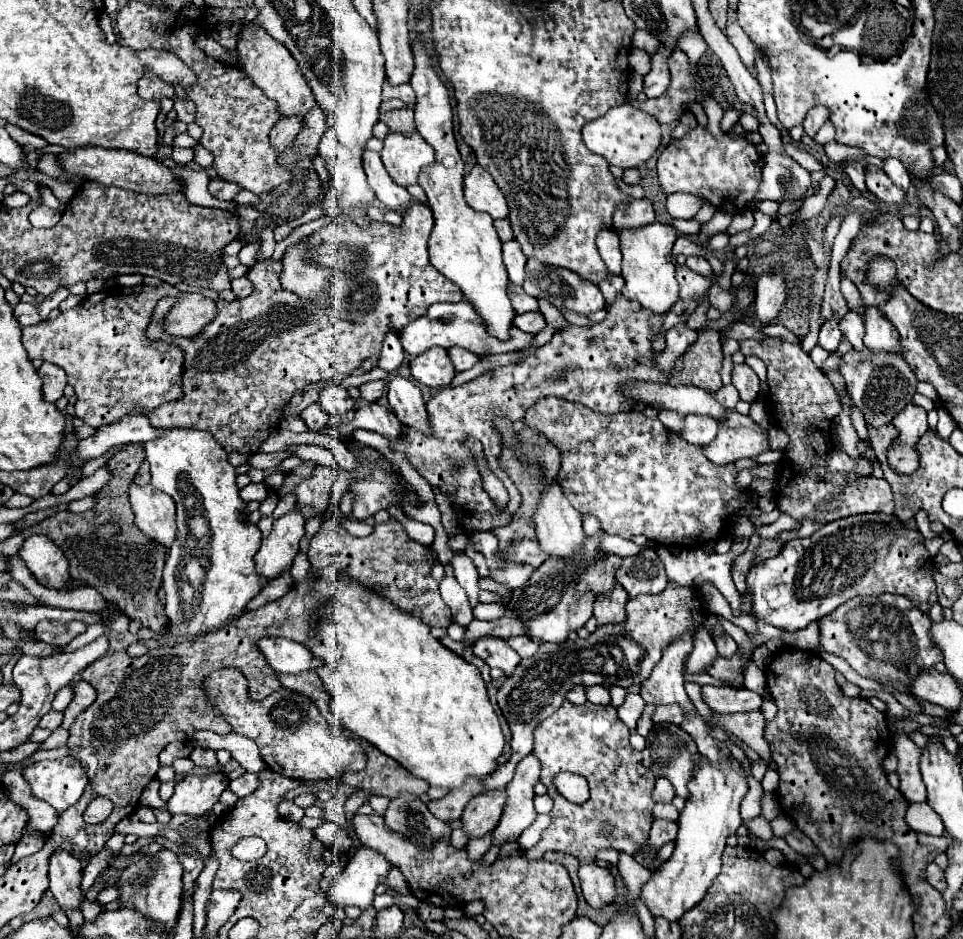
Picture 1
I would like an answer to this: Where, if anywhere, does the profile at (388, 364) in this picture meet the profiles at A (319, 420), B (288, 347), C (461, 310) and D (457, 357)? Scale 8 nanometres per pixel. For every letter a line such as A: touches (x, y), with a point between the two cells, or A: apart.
A: apart
B: touches (384, 336)
C: touches (401, 344)
D: apart

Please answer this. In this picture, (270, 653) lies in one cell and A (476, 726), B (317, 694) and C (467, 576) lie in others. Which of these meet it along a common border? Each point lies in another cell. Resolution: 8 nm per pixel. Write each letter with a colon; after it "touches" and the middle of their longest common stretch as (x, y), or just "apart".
A: touches (316, 655)
B: touches (296, 673)
C: apart

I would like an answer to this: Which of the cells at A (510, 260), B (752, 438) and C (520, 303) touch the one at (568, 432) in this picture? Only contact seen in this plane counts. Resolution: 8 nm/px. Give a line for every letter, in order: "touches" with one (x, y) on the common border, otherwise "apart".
A: apart
B: touches (713, 461)
C: apart

